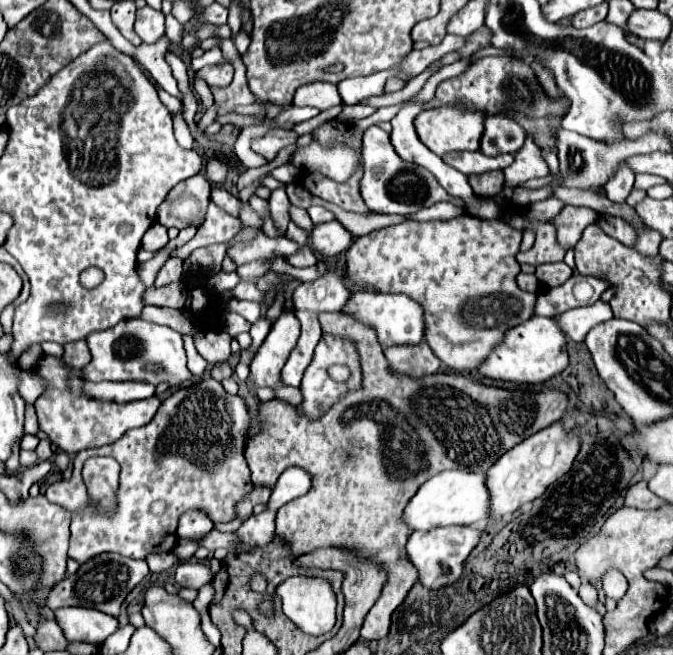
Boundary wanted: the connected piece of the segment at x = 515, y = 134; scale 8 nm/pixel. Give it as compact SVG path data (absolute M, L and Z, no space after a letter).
M495 113L487 117L485 133L481 139L481 153L485 155L501 155L501 153L517 153L527 139L525 129L507 113Z

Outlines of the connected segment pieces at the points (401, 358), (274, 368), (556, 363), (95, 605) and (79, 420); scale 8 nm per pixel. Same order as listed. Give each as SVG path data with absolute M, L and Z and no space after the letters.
M421 341L419 345L385 347L385 357L389 359L389 365L393 371L413 375L413 377L437 373L441 367L441 361L425 341Z
M283 313L277 323L271 327L265 343L251 361L251 389L271 385L277 393L277 399L285 399L291 405L301 405L303 395L297 387L283 387L279 383L279 373L289 359L289 353L295 349L299 339L299 321L293 313Z
M531 317L505 333L505 339L493 349L489 359L485 359L479 373L503 381L543 383L565 369L565 341L567 335L553 317Z
M103 553L89 559L89 563L83 563L73 577L65 577L61 583L57 583L47 597L47 607L51 607L53 611L61 607L87 607L119 617L125 597L137 583L145 579L145 575L149 575L149 567L143 559L129 559L117 553Z
M43 355L39 359L39 363L35 365L35 371L45 381L45 391L35 401L39 429L43 429L47 433L47 437L51 441L55 441L55 445L63 451L57 455L55 463L60 468L63 477L67 479L71 477L71 471L68 470L68 453L79 453L81 449L93 449L93 447L101 447L101 445L117 441L125 431L147 425L161 405L161 401L157 397L129 401L129 403L113 403L113 401L93 399L83 389L87 379L83 377L81 369L65 365L65 361L61 357Z

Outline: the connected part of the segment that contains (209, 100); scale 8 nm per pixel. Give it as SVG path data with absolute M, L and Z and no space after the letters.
M195 75L194 90L198 94L201 103L209 109L214 104L214 97L207 83Z

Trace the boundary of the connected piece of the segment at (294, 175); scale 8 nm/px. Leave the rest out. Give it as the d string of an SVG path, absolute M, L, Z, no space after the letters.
M286 163L273 169L271 171L271 176L285 184L289 184L297 180L299 173L298 168L291 163Z

